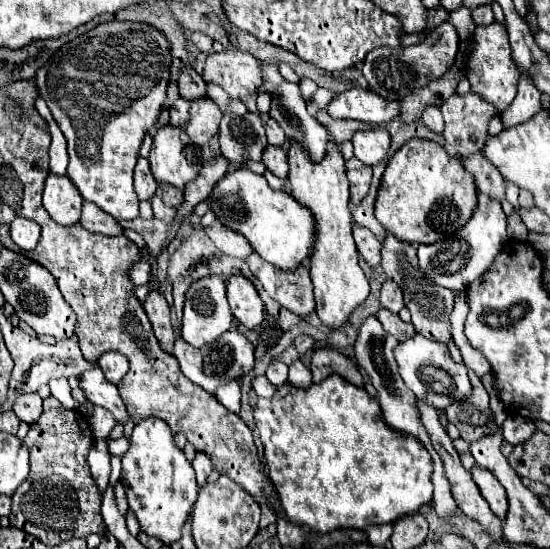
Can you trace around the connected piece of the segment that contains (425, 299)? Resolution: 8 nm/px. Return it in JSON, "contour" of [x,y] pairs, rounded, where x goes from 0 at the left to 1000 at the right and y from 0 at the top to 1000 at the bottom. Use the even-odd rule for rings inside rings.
{"contour":[[[704,423],[700,437],[693,444],[693,485],[696,485],[700,499],[715,514],[722,514],[725,525],[733,528],[736,557],[747,568],[747,587],[751,587],[758,608],[769,608],[773,616],[795,616],[805,627],[813,627],[813,619],[820,619],[816,572],[824,565],[824,532],[805,521],[795,521],[787,510],[780,510],[765,495],[762,474],[758,474],[758,452],[751,444],[722,437],[715,426]]]}

